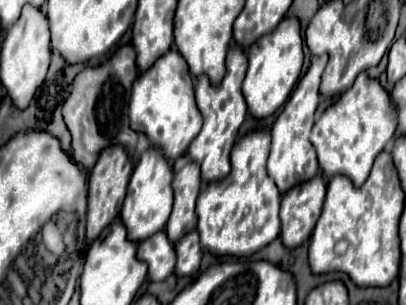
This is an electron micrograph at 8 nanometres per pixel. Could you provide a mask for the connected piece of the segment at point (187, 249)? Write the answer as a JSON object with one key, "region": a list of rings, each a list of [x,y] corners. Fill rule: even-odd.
{"region":[[[189,231],[185,237],[181,237],[175,243],[175,253],[177,253],[177,265],[175,265],[175,275],[193,275],[199,271],[201,263],[201,245],[199,245],[199,235],[197,231]]]}

